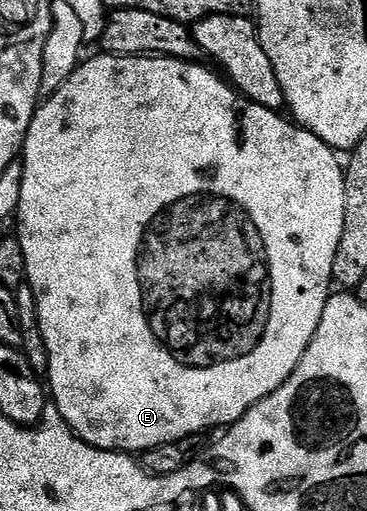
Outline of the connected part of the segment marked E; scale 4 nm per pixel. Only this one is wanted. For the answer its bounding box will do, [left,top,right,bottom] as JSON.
[17,53,345,453]

